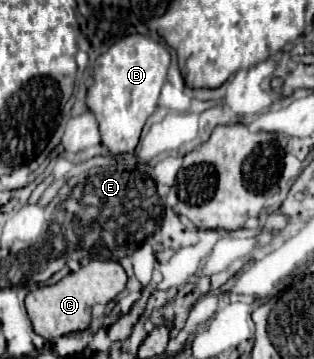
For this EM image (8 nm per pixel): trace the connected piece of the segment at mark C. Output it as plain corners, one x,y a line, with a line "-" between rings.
92,260
88,266
82,266
78,272
70,272
58,284
36,288
34,292
30,292
26,296
26,310
28,310
28,316
32,320
34,332
40,334
46,340
52,340
52,338
58,338
58,336
64,336
64,334
70,334
70,332
80,332
80,330
90,328
90,322
92,322
90,308
94,304
108,304
110,300
114,300
126,288
126,282
128,282
128,276
126,276
124,268
118,262
104,264
102,260

